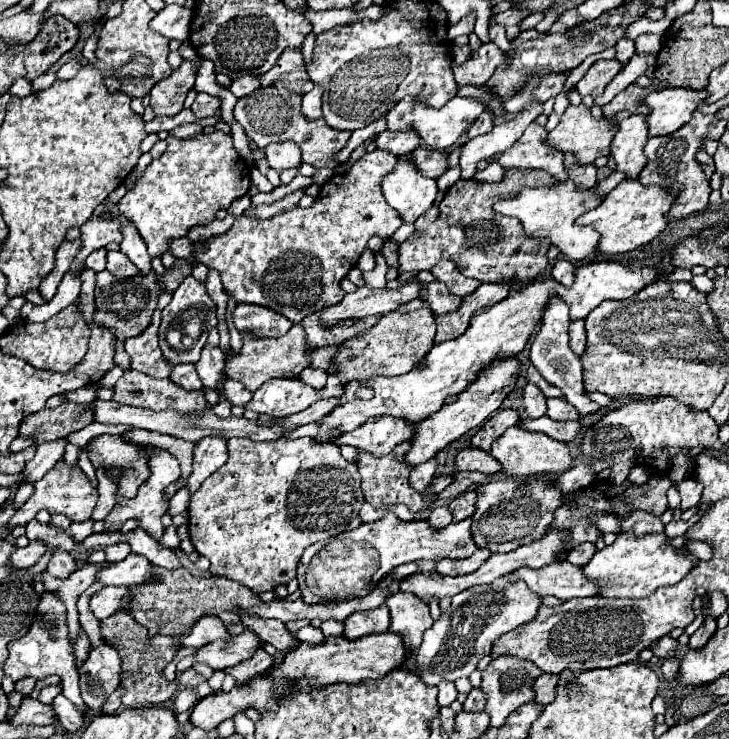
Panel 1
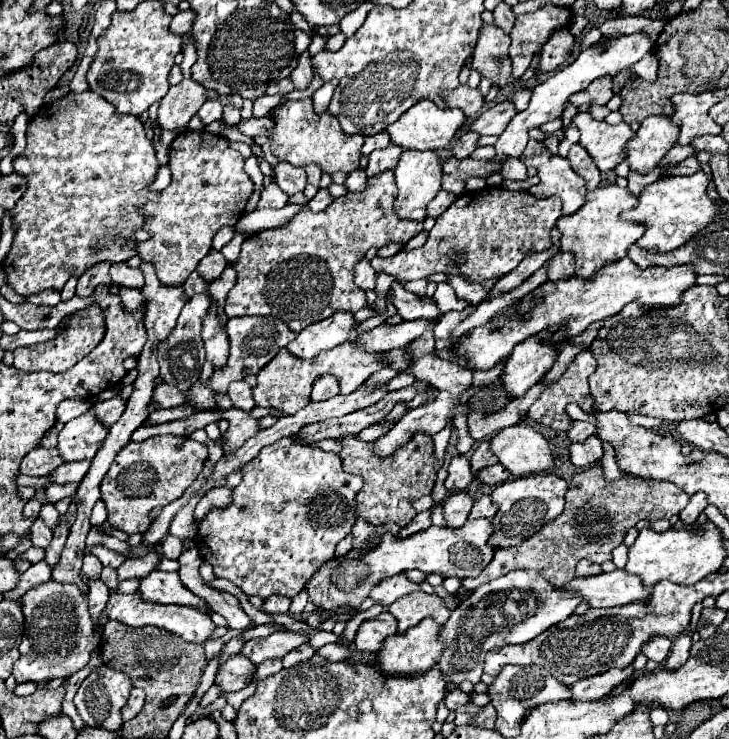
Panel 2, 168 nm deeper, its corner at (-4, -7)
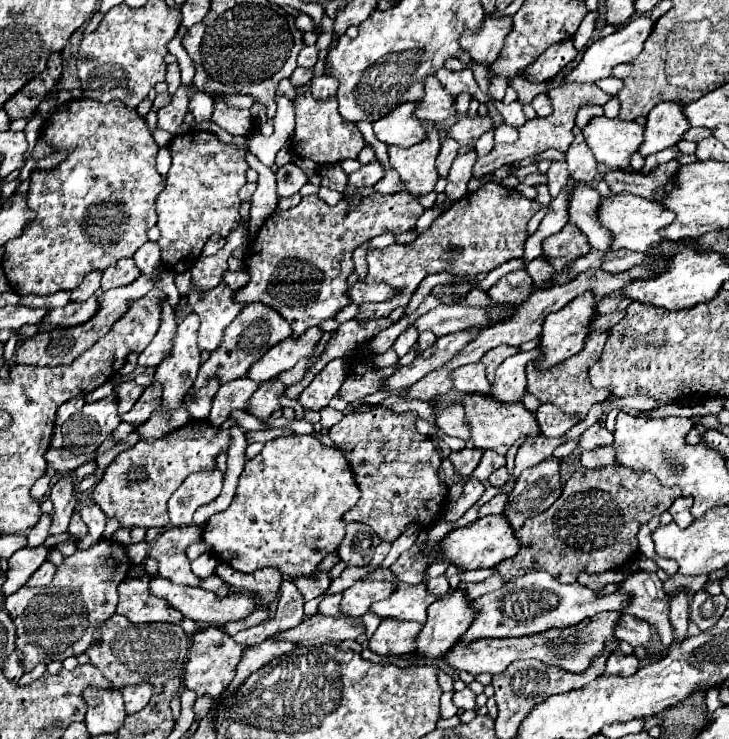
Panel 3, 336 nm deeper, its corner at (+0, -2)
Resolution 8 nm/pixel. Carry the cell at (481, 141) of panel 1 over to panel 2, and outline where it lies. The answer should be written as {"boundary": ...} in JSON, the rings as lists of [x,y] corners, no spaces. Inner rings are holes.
{"boundary":[[[632,33],[632,35],[624,35],[620,39],[614,39],[608,45],[592,45],[592,47],[584,47],[580,51],[580,55],[576,57],[576,61],[560,71],[556,71],[552,77],[548,77],[544,83],[536,85],[532,91],[532,101],[530,107],[522,113],[518,113],[506,127],[506,131],[498,137],[496,141],[496,153],[506,153],[510,157],[520,157],[526,143],[528,143],[528,129],[532,127],[540,127],[546,121],[552,121],[556,117],[562,115],[564,111],[564,103],[568,101],[568,97],[572,93],[584,91],[594,79],[600,77],[616,77],[622,69],[632,67],[634,63],[638,63],[650,49],[652,49],[652,39],[646,33]]]}

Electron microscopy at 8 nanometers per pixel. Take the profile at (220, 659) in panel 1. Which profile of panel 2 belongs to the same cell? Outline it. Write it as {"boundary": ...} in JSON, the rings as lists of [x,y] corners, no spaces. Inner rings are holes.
{"boundary":[[[284,631],[274,633],[266,639],[252,639],[246,641],[242,655],[254,661],[254,665],[260,665],[266,659],[282,659],[286,653],[298,649],[300,645],[308,643],[310,637],[304,631]]]}

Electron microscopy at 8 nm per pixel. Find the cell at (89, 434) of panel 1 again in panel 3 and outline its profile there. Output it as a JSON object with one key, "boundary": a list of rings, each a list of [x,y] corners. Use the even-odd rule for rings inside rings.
{"boundary":[[[278,380],[262,384],[262,386],[252,394],[252,398],[248,400],[248,410],[246,410],[246,412],[252,414],[252,416],[256,416],[258,420],[268,420],[270,414],[280,408],[280,404],[278,404],[278,394],[284,392],[284,390],[286,390],[286,386],[284,386],[282,382],[278,382]]]}

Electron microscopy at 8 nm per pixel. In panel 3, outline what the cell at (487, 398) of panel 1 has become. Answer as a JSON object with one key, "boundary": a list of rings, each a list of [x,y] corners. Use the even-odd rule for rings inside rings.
{"boundary":[[[584,292],[582,296],[576,296],[562,310],[548,314],[544,320],[544,326],[542,326],[540,342],[538,342],[540,356],[534,360],[538,364],[538,368],[550,368],[550,364],[558,364],[558,362],[566,360],[568,356],[578,354],[582,350],[584,338],[588,336],[588,326],[590,326],[594,314],[596,314],[596,298],[592,292]]]}

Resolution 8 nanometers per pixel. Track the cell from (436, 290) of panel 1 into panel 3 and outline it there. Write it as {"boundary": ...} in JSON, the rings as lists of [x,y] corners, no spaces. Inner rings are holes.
{"boundary":[[[358,282],[356,286],[348,288],[348,292],[356,304],[386,302],[396,296],[394,288],[390,288],[390,284],[386,284],[386,282]]]}

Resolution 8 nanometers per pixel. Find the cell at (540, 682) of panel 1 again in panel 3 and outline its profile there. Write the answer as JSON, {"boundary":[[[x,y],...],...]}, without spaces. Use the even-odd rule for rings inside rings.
{"boundary":[[[614,650],[606,660],[602,676],[632,676],[638,670],[640,662],[636,656],[626,656],[622,650]]]}

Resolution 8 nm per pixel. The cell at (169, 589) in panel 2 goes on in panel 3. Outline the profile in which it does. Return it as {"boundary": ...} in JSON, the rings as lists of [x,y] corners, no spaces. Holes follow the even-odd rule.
{"boundary":[[[152,576],[150,578],[150,594],[160,596],[164,600],[168,600],[170,604],[174,604],[176,610],[180,610],[186,618],[192,618],[196,622],[204,622],[204,624],[216,624],[216,626],[224,626],[230,620],[240,620],[244,616],[248,616],[254,608],[256,608],[256,598],[250,592],[230,592],[226,598],[218,598],[214,592],[208,592],[204,588],[192,588],[192,586],[178,586],[178,584],[170,584],[170,580],[162,578],[162,576]]]}

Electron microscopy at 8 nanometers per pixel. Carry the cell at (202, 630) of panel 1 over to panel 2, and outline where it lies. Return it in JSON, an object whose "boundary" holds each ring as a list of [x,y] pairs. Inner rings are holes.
{"boundary":[[[112,593],[110,601],[104,609],[108,613],[110,619],[116,619],[120,623],[126,623],[130,627],[144,627],[144,625],[154,625],[160,629],[166,629],[174,635],[180,635],[184,641],[190,643],[204,643],[210,633],[214,631],[214,623],[210,619],[208,613],[198,613],[196,609],[190,607],[182,607],[182,605],[160,605],[160,603],[148,603],[142,601],[142,597],[138,597],[138,593],[132,595],[122,595],[122,593]]]}

